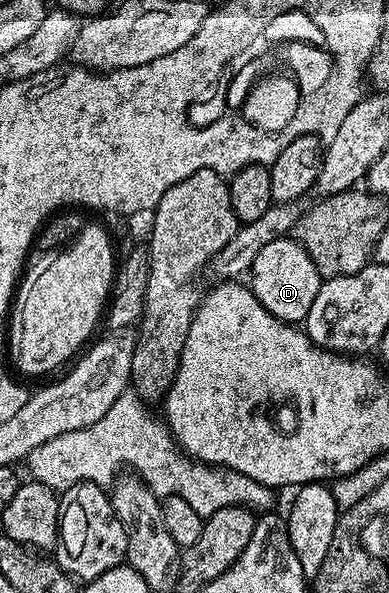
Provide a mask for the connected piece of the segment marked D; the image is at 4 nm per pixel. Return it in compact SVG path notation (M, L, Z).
M294 237L269 241L269 245L265 245L257 257L253 257L249 272L249 286L257 301L261 301L261 305L265 305L273 317L292 325L302 324L306 320L323 280L324 276L319 274L317 265L313 265L309 253Z

